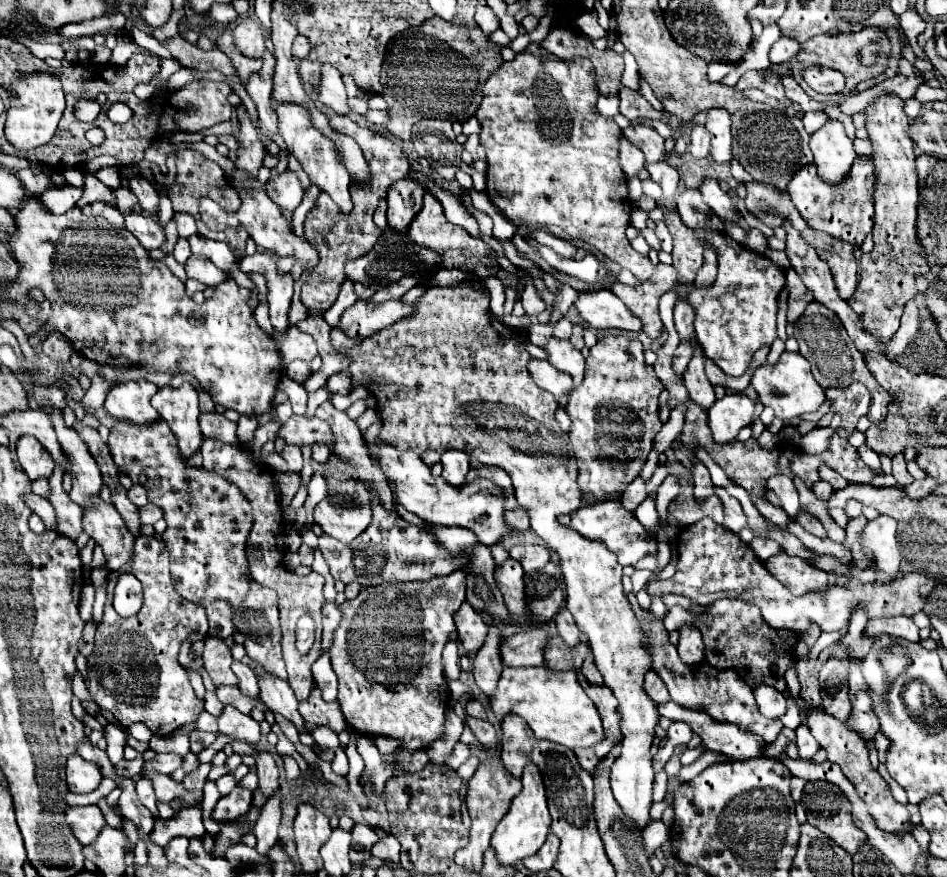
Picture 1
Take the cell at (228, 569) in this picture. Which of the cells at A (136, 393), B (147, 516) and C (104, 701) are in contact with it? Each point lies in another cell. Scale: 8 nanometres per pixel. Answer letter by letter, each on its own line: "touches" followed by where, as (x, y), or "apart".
A: touches (137, 422)
B: touches (159, 508)
C: touches (172, 581)

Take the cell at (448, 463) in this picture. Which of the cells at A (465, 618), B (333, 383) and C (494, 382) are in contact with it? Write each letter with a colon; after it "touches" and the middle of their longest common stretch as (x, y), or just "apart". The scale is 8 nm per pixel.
A: apart
B: apart
C: touches (458, 449)

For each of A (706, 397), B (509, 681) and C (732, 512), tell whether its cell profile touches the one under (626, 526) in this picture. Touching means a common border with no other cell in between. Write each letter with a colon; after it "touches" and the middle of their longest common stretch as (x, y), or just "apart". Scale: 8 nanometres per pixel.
A: apart
B: apart
C: apart

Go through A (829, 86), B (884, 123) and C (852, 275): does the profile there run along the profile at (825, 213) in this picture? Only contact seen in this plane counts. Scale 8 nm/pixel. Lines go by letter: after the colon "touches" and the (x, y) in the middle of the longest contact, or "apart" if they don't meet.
A: apart
B: touches (874, 193)
C: touches (848, 242)

